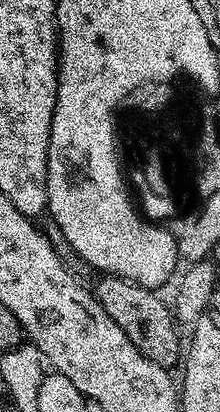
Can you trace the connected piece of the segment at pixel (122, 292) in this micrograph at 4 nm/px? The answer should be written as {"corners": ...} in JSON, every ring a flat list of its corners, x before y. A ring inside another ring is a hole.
{"corners":[[104,275,99,278,101,281,94,288,94,296,97,303,118,323,118,327,126,333,126,339,138,347,138,351,146,359,165,367,172,367,176,360,179,362,182,357,182,345,180,349,180,337,176,334,178,328,174,320,174,313,171,308,164,306,164,301,159,292,151,289,143,289,138,283,117,277,115,275]]}

